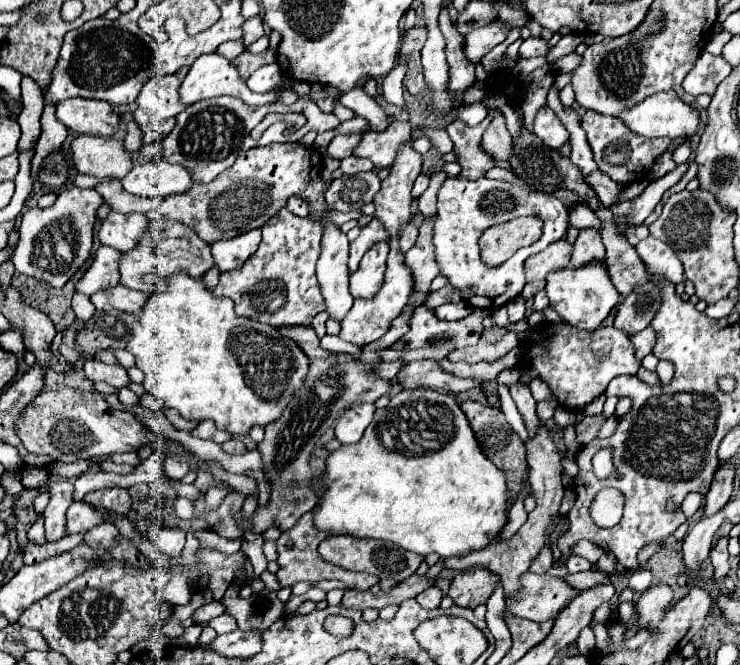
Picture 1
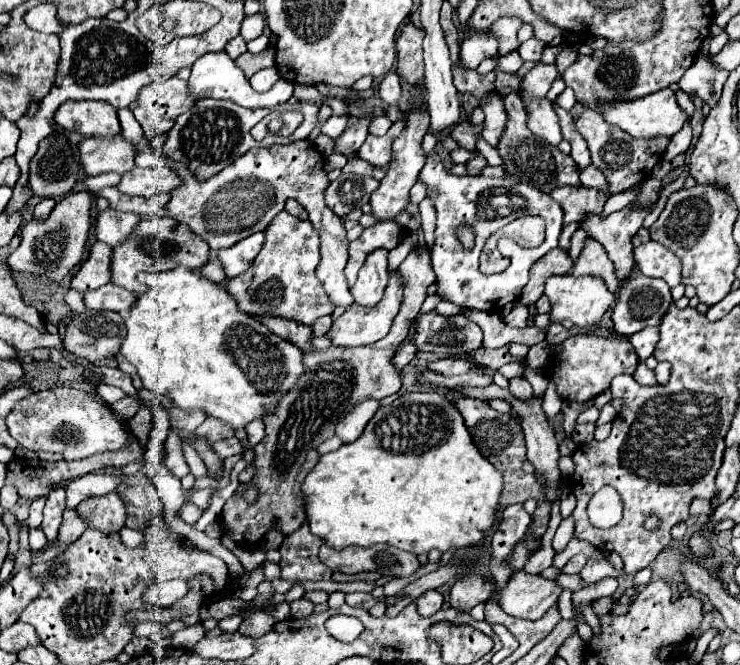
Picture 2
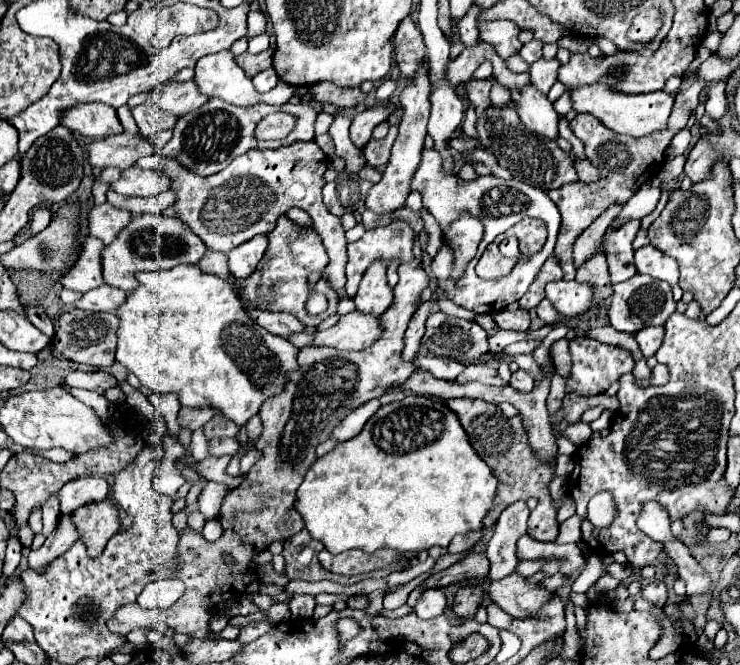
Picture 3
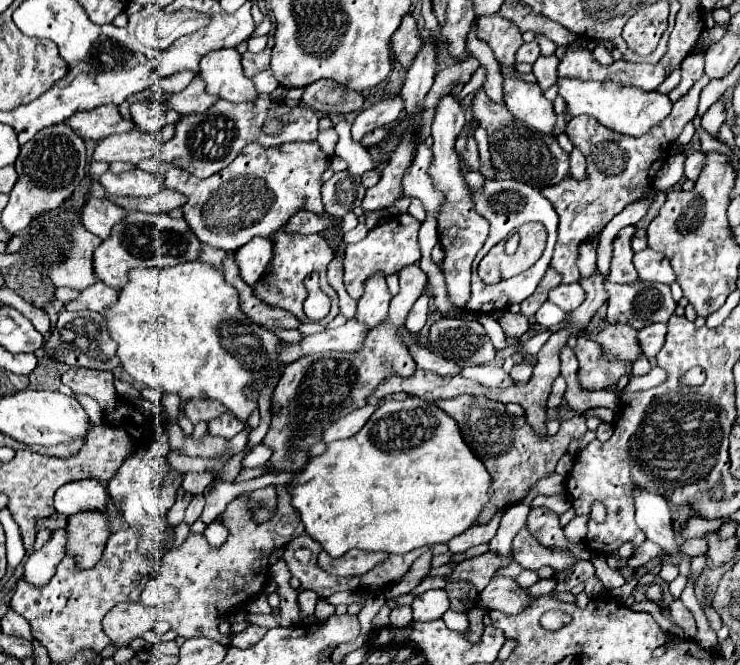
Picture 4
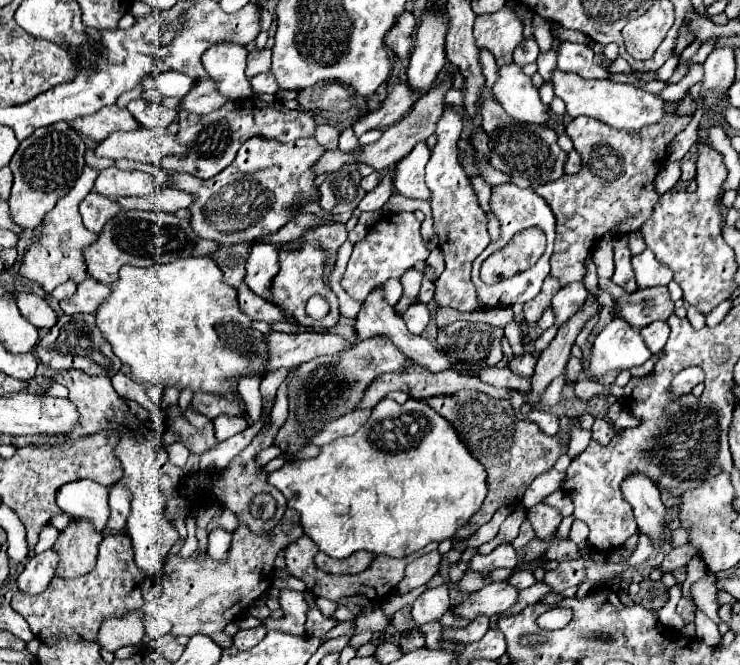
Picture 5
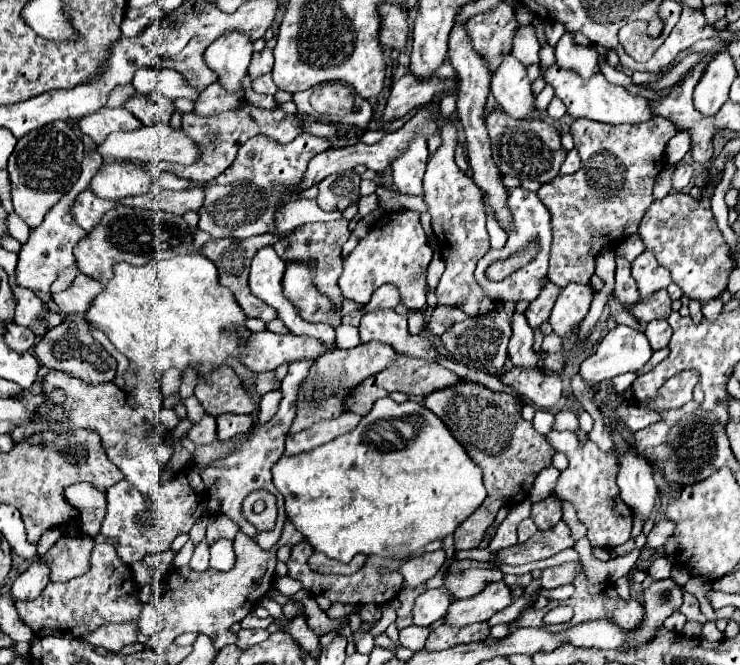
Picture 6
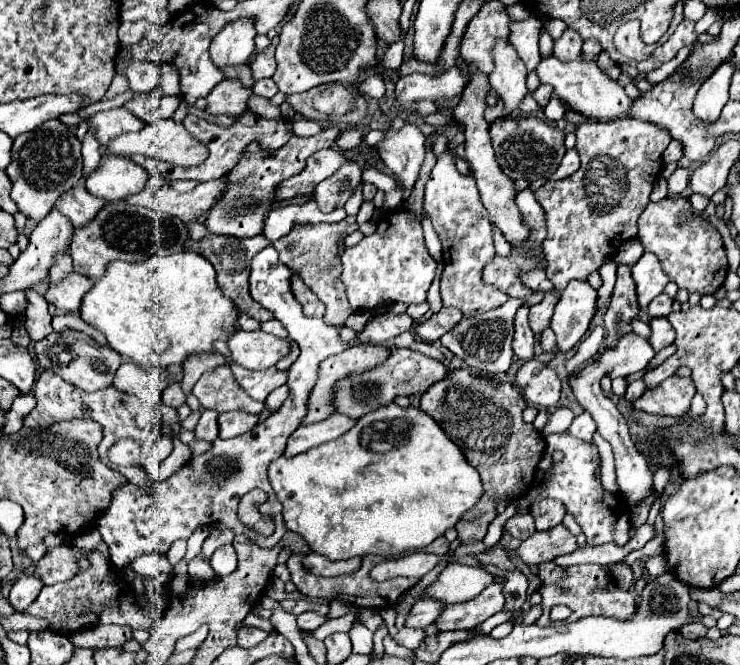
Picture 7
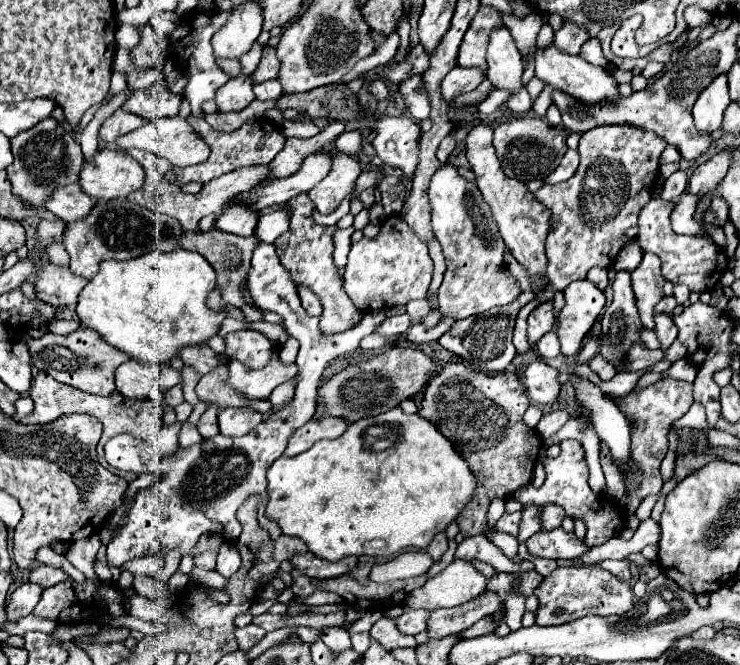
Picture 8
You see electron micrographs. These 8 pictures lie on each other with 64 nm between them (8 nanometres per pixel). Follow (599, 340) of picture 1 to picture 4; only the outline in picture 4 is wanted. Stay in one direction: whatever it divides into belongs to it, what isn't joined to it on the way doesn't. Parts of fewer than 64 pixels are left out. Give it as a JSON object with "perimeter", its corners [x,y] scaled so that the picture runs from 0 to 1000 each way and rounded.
{"perimeter":[[[792,505],[781,508],[778,538],[784,544],[781,571],[784,571],[784,580],[792,586],[819,586],[830,580],[838,571],[838,565],[851,562],[854,556],[854,547],[822,544],[814,535],[811,520]]]}

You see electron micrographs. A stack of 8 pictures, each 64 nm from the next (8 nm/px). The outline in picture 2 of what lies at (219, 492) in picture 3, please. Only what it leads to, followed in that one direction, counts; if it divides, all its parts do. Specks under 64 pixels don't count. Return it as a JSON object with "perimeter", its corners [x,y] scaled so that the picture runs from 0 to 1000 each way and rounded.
{"perimeter":[[[277,734],[273,737],[255,735],[250,741],[250,747],[258,750],[258,755],[265,758],[273,768],[276,768],[281,762],[282,752],[289,740],[292,740],[289,734]]]}

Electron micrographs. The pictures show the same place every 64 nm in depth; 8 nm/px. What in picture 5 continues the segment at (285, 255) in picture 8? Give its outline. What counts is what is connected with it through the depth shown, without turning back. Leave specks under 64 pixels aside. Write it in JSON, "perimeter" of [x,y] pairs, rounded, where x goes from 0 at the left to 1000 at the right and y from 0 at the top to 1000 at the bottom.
{"perimeter":[[[454,334],[454,337],[432,337],[422,346],[416,346],[403,364],[397,364],[397,373],[405,370],[405,364],[430,364],[435,376],[441,376],[441,403],[438,403],[438,427],[446,430],[446,409],[451,406],[454,382],[457,373],[470,361],[468,340]]]}

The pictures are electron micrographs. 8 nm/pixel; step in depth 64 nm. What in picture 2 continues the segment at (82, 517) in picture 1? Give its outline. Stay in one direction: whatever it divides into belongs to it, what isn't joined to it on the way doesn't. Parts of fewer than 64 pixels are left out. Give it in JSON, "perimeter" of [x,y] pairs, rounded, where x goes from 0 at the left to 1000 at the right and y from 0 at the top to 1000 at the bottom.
{"perimeter":[[[89,767],[86,779],[84,779],[84,788],[81,788],[81,800],[78,800],[76,815],[81,815],[81,818],[97,818],[100,812],[105,812],[105,806],[114,797],[116,797],[116,788],[105,776],[105,770],[103,767]]]}

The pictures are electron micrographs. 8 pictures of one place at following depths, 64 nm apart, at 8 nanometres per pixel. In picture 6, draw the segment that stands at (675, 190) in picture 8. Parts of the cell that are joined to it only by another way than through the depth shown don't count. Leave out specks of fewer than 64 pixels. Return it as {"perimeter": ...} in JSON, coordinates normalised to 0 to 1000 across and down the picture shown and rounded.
{"perimeter":[[[916,247],[908,262],[908,283],[914,289],[922,289],[932,271],[935,271],[935,247]]]}

